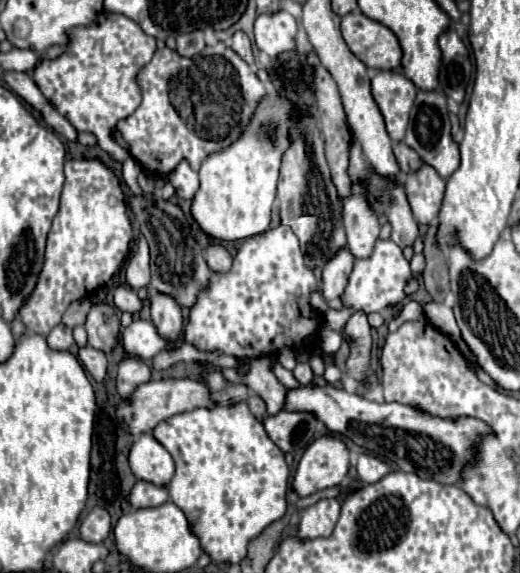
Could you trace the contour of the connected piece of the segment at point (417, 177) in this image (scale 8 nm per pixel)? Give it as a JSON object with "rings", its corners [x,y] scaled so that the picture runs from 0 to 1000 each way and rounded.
{"rings":[[[815,284],[804,298],[785,302],[777,309],[781,344],[804,389],[827,393],[827,386],[846,372],[854,326],[858,326],[854,312],[823,284]]]}

